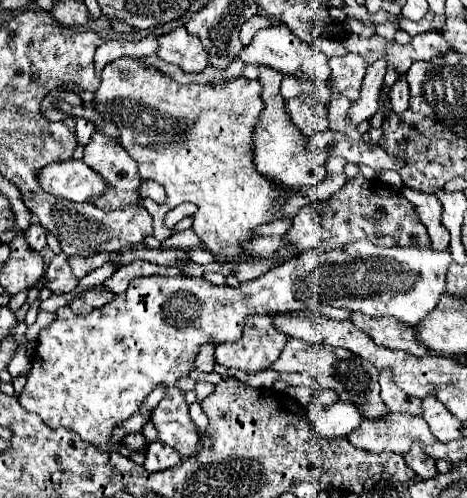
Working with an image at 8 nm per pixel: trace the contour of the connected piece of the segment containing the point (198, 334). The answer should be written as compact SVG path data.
M369 240L351 242L341 250L317 252L307 250L301 256L295 256L275 270L269 270L257 280L243 282L237 288L213 286L205 278L189 276L147 276L133 280L123 296L117 296L113 302L103 308L93 310L87 316L75 316L67 306L57 310L57 320L43 328L35 354L31 356L31 372L21 394L19 404L27 412L35 412L51 428L67 428L79 434L85 442L107 444L111 430L117 422L127 420L133 414L133 408L139 408L141 402L155 390L159 384L165 384L167 394L153 410L153 426L159 432L159 442L171 446L179 452L181 458L189 458L197 452L199 436L189 418L189 406L185 402L185 392L175 384L179 378L187 378L195 368L195 352L203 344L221 344L227 340L237 340L243 332L245 316L249 314L267 314L267 312L295 312L295 310L315 310L317 306L335 306L363 312L365 316L395 316L411 326L419 324L433 308L437 306L441 294L445 292L447 268L451 264L449 250L433 248L385 248L375 246Z

